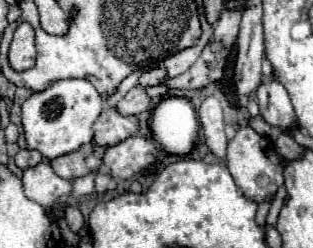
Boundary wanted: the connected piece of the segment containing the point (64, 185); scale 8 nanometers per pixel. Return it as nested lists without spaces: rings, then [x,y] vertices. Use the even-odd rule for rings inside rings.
[[[39,163],[23,171],[25,195],[29,199],[41,203],[43,207],[51,207],[55,201],[71,193],[71,181],[61,179],[47,163]]]

